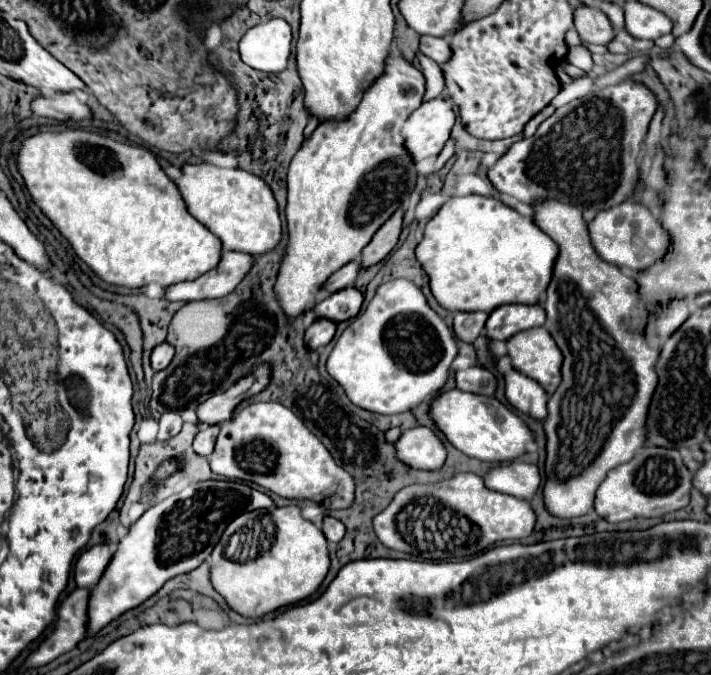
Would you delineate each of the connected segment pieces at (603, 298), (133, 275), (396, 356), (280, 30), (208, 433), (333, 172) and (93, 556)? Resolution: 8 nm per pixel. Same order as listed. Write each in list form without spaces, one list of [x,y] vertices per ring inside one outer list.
[[[535,200],[533,224],[545,230],[545,234],[557,244],[559,256],[553,266],[553,276],[545,296],[545,328],[553,336],[563,354],[561,384],[549,398],[549,416],[543,424],[547,436],[547,460],[545,460],[545,486],[543,502],[545,510],[557,518],[577,518],[593,510],[593,496],[607,472],[619,464],[629,462],[645,446],[645,420],[651,394],[657,386],[655,362],[659,350],[651,350],[645,334],[645,308],[641,306],[635,278],[623,274],[615,264],[609,264],[597,256],[589,242],[587,222],[579,208],[563,204],[559,200]]]
[[[65,128],[61,132],[37,132],[37,134],[23,140],[23,144],[17,152],[17,170],[25,180],[25,188],[31,194],[31,200],[53,222],[53,226],[69,240],[75,254],[107,284],[123,286],[123,288],[141,288],[149,282],[157,282],[161,286],[171,286],[171,284],[177,284],[177,282],[195,280],[197,276],[201,276],[201,274],[209,272],[213,266],[217,266],[217,262],[221,258],[221,240],[217,236],[213,236],[207,228],[203,228],[203,224],[197,222],[187,212],[185,202],[183,202],[177,186],[173,184],[173,180],[169,176],[165,176],[165,172],[157,164],[155,156],[145,146],[131,144],[131,142],[125,142],[125,140],[115,140],[107,134],[99,134],[99,132],[91,132],[91,130],[83,130],[83,128]]]
[[[391,280],[377,288],[367,310],[353,318],[353,322],[343,330],[327,358],[327,372],[343,386],[355,406],[375,414],[401,414],[411,410],[411,406],[421,404],[427,396],[437,394],[445,386],[449,366],[457,356],[455,342],[453,332],[429,308],[423,292],[411,280]]]
[[[271,18],[253,26],[239,42],[241,60],[263,72],[281,72],[291,54],[291,26],[281,18]]]
[[[209,426],[207,430],[199,430],[199,434],[195,436],[195,442],[193,442],[195,454],[199,454],[199,456],[209,456],[209,454],[213,452],[217,434],[219,434],[219,426]]]
[[[399,52],[391,54],[385,64],[385,72],[375,84],[365,92],[355,114],[345,122],[325,122],[313,136],[303,142],[301,150],[291,160],[287,172],[287,236],[289,242],[279,260],[279,272],[275,280],[275,294],[279,298],[281,310],[287,320],[293,320],[313,308],[321,298],[321,288],[327,278],[341,266],[351,262],[361,254],[361,250],[371,242],[379,226],[401,206],[401,202],[413,192],[417,182],[417,170],[411,156],[403,148],[401,128],[409,114],[421,106],[425,94],[425,76],[421,70],[411,66]]]
[[[97,544],[87,548],[77,564],[75,564],[75,582],[81,588],[93,588],[97,580],[101,580],[103,570],[109,566],[109,560],[113,558],[113,552],[107,544]]]

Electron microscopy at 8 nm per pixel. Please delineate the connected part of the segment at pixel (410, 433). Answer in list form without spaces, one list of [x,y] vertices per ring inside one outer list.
[[[411,428],[401,434],[395,442],[395,458],[409,468],[417,470],[439,470],[445,464],[445,448],[433,428]]]

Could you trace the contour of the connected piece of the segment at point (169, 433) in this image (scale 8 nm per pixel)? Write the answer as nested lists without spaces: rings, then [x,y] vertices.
[[[165,412],[161,416],[161,420],[159,420],[159,436],[157,436],[157,440],[163,442],[163,440],[173,438],[181,430],[181,426],[183,426],[183,420],[179,418],[179,414]]]

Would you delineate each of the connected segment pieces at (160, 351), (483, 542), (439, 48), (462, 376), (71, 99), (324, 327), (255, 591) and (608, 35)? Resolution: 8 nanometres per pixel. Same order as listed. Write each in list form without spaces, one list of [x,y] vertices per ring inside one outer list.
[[[163,342],[163,344],[155,346],[153,354],[151,354],[151,366],[153,366],[153,370],[159,372],[159,370],[167,368],[169,362],[173,360],[173,356],[175,356],[175,348],[169,342]]]
[[[457,474],[449,480],[435,482],[435,484],[413,484],[397,492],[393,502],[373,520],[377,538],[391,550],[405,552],[417,560],[427,562],[451,562],[451,560],[467,560],[479,556],[485,548],[501,540],[519,540],[527,538],[535,526],[535,514],[529,502],[493,492],[485,488],[483,480],[475,474]]]
[[[421,36],[421,42],[419,42],[419,50],[435,60],[437,64],[443,64],[451,58],[451,48],[449,48],[449,42],[445,38],[437,38],[437,36]]]
[[[477,366],[455,372],[455,384],[463,392],[473,392],[473,394],[483,394],[483,396],[493,396],[497,388],[495,374]]]
[[[59,92],[55,96],[35,96],[33,104],[31,104],[33,114],[37,116],[47,116],[47,118],[55,118],[61,122],[69,120],[81,120],[91,116],[91,110],[79,102],[75,98],[75,94],[71,92]]]
[[[315,318],[315,322],[305,330],[305,344],[309,348],[321,348],[327,346],[335,334],[337,324],[333,320],[325,320],[325,318]]]
[[[285,506],[273,510],[245,512],[235,518],[215,544],[209,558],[209,566],[211,584],[225,598],[231,610],[245,618],[261,618],[281,606],[289,606],[309,598],[319,588],[329,570],[329,550],[323,532],[303,518],[297,506]]]
[[[581,4],[575,8],[575,30],[581,40],[591,44],[609,44],[615,36],[609,18],[595,6]]]

